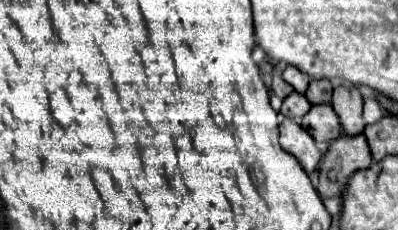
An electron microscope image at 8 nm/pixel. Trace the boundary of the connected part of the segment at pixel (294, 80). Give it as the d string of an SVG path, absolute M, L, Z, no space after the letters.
M292 65L286 67L286 71L282 73L282 79L288 81L288 85L292 85L294 91L298 91L298 93L306 93L308 83L310 83L310 77L304 75L302 71L298 71L298 69L292 67Z

